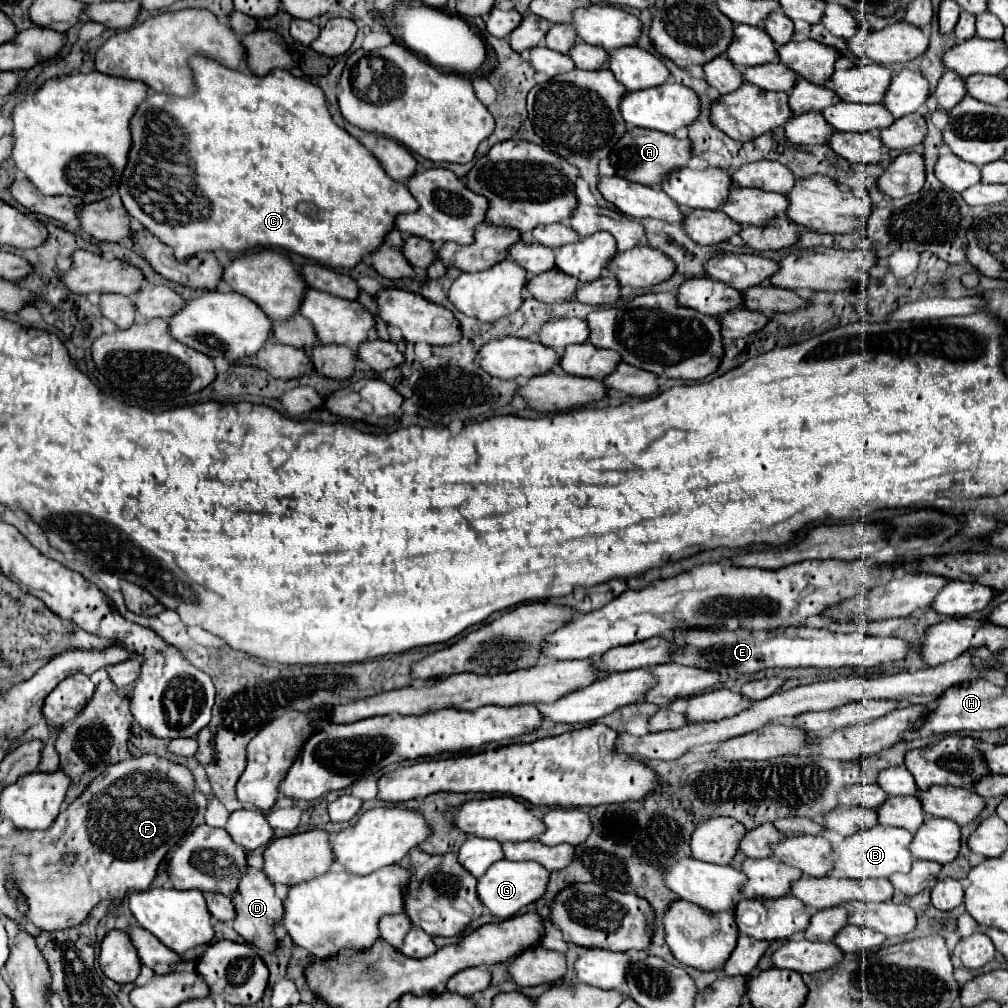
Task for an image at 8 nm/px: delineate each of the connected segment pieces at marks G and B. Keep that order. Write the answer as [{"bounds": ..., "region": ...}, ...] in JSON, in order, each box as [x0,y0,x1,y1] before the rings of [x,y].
[{"bounds":[477,859,549,919],"region":[[[501,859],[501,861],[493,863],[487,869],[487,873],[477,881],[477,895],[479,895],[479,901],[483,903],[483,907],[489,909],[491,915],[495,915],[499,919],[509,919],[521,907],[535,903],[545,893],[547,881],[549,881],[549,871],[543,869],[539,863],[533,863],[533,861],[515,863],[515,861]]]},{"bounds":[833,825,913,879],"region":[[[875,825],[869,831],[857,831],[843,841],[839,841],[833,849],[833,869],[839,871],[837,875],[849,879],[871,879],[871,877],[889,877],[897,871],[907,873],[911,869],[913,857],[909,855],[909,843],[913,833],[901,827],[885,827]]]}]

